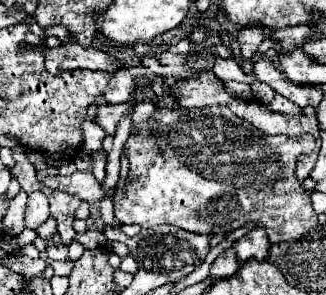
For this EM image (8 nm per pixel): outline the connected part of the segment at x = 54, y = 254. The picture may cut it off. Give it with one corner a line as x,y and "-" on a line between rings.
47,242
47,256
51,260
67,260
67,246
63,242
55,244
55,242

